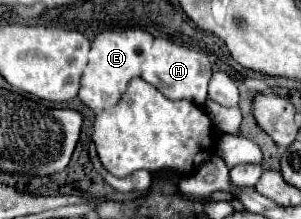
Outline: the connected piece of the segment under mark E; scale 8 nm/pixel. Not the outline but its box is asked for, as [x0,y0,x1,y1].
[78,30,152,112]

